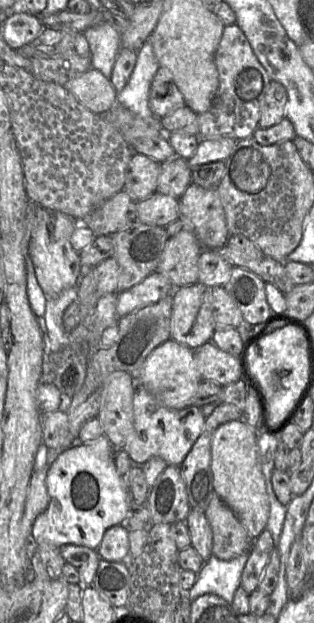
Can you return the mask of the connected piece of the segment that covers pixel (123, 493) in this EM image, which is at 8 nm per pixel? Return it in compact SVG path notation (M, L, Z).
M103 434L85 444L72 444L49 466L46 478L49 504L36 518L32 529L38 545L59 549L66 544L75 544L97 550L107 529L125 521L130 508L130 495L116 470L114 452L115 448Z

